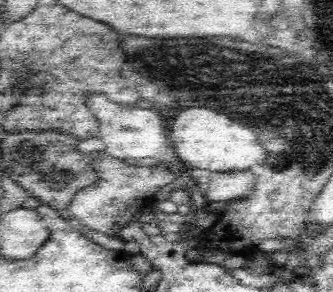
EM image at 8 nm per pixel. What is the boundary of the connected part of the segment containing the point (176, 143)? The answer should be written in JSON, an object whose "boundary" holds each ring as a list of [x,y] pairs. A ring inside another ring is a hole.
{"boundary":[[[187,107],[176,115],[169,143],[185,168],[208,170],[212,173],[236,173],[264,165],[266,149],[246,125],[234,123],[230,117],[206,107]]]}

